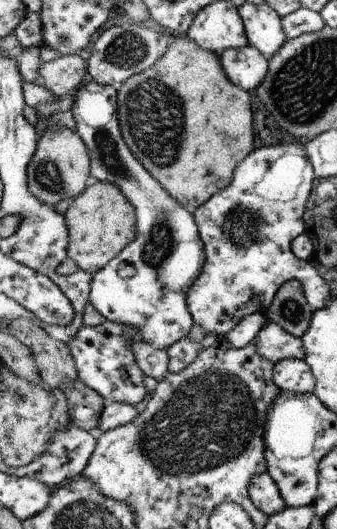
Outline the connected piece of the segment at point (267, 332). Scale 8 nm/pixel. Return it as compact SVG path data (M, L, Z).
M266 324L255 340L259 345L259 353L268 360L280 362L285 358L306 358L306 348L302 346L302 340L286 332L280 325Z

